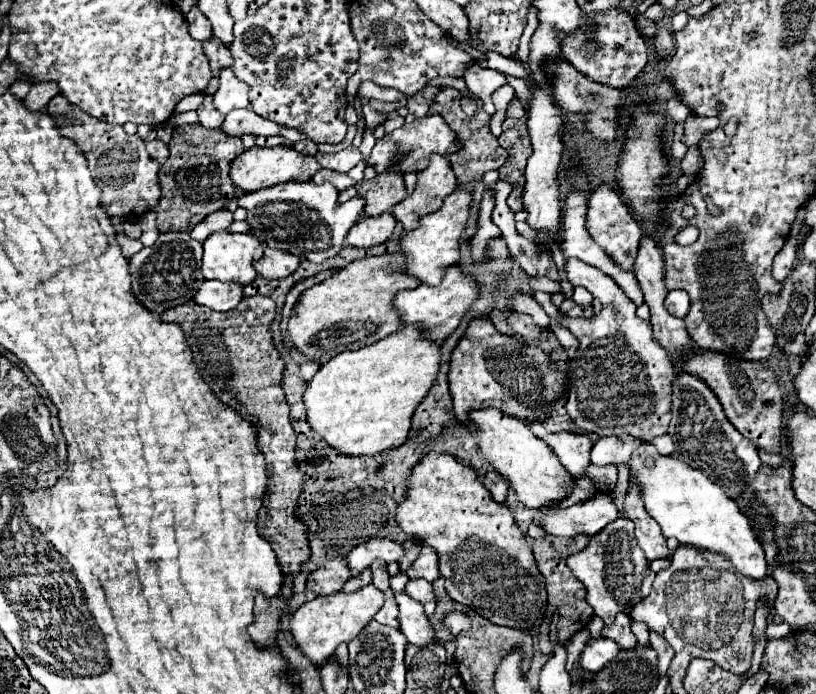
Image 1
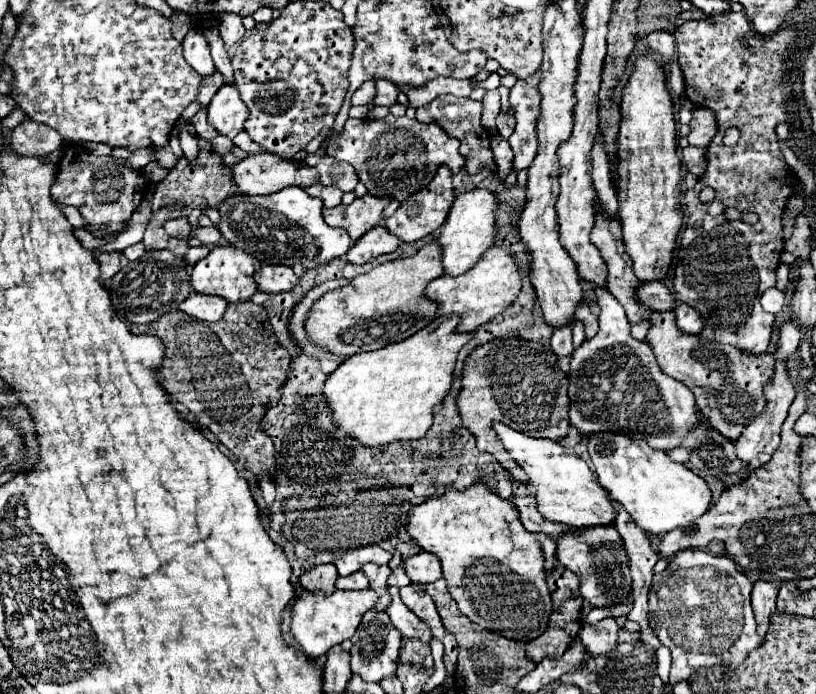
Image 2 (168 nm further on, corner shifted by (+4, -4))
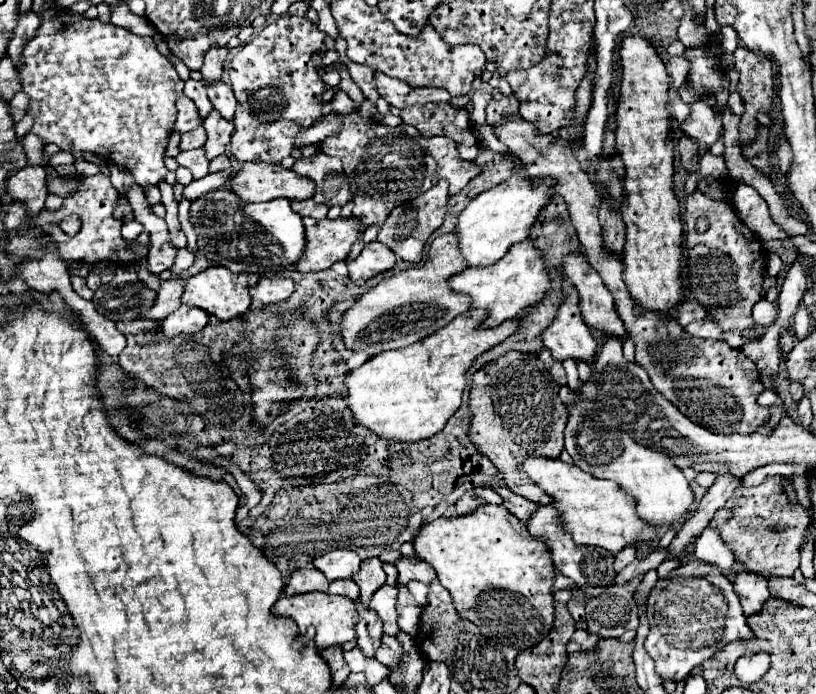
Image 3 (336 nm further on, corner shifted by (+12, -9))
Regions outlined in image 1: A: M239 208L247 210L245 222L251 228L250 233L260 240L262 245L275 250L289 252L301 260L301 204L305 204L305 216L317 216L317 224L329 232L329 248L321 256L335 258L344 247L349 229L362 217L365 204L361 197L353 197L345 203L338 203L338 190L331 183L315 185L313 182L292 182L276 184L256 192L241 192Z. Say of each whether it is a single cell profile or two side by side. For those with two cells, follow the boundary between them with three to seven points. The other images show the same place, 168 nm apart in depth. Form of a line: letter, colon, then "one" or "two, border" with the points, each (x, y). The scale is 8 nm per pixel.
A: one

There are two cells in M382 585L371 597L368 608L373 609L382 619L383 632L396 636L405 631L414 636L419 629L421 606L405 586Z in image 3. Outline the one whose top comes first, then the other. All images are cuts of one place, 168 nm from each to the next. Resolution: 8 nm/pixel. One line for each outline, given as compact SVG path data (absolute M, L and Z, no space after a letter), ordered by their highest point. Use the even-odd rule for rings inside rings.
M382 585L371 597L368 608L373 609L382 619L383 632L392 636L399 633L398 616L396 613L397 587Z
M399 585L396 602L399 630L414 636L419 629L421 606L417 605L415 597L405 586Z

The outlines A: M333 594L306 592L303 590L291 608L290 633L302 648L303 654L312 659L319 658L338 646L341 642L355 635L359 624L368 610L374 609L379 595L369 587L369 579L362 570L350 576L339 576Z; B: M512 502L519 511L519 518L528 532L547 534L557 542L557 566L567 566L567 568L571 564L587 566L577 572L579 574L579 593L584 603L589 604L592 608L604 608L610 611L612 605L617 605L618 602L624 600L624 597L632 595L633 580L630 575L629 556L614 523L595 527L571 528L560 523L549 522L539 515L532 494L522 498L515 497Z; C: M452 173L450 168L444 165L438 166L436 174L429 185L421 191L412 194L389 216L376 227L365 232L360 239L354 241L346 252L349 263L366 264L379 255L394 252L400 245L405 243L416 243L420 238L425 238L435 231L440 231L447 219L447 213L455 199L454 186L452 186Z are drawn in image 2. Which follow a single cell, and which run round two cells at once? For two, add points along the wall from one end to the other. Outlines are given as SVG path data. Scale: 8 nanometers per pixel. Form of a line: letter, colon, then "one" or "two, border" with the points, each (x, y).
A: two, border (368, 587), (361, 589), (336, 589)
B: two, border (587, 529), (581, 532), (564, 532), (553, 538)
C: two, border (383, 222), (393, 233), (402, 243)

